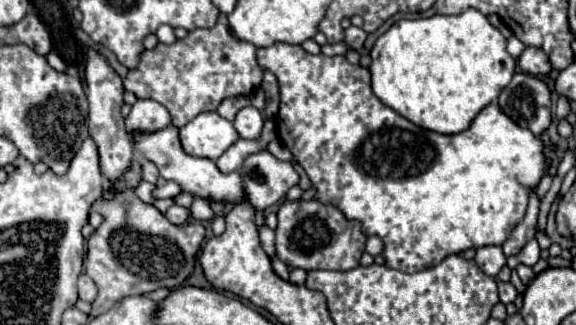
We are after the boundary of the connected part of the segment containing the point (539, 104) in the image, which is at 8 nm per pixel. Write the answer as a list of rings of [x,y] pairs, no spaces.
[[[516,73],[500,93],[498,107],[520,127],[540,135],[550,125],[550,89],[538,77]]]

